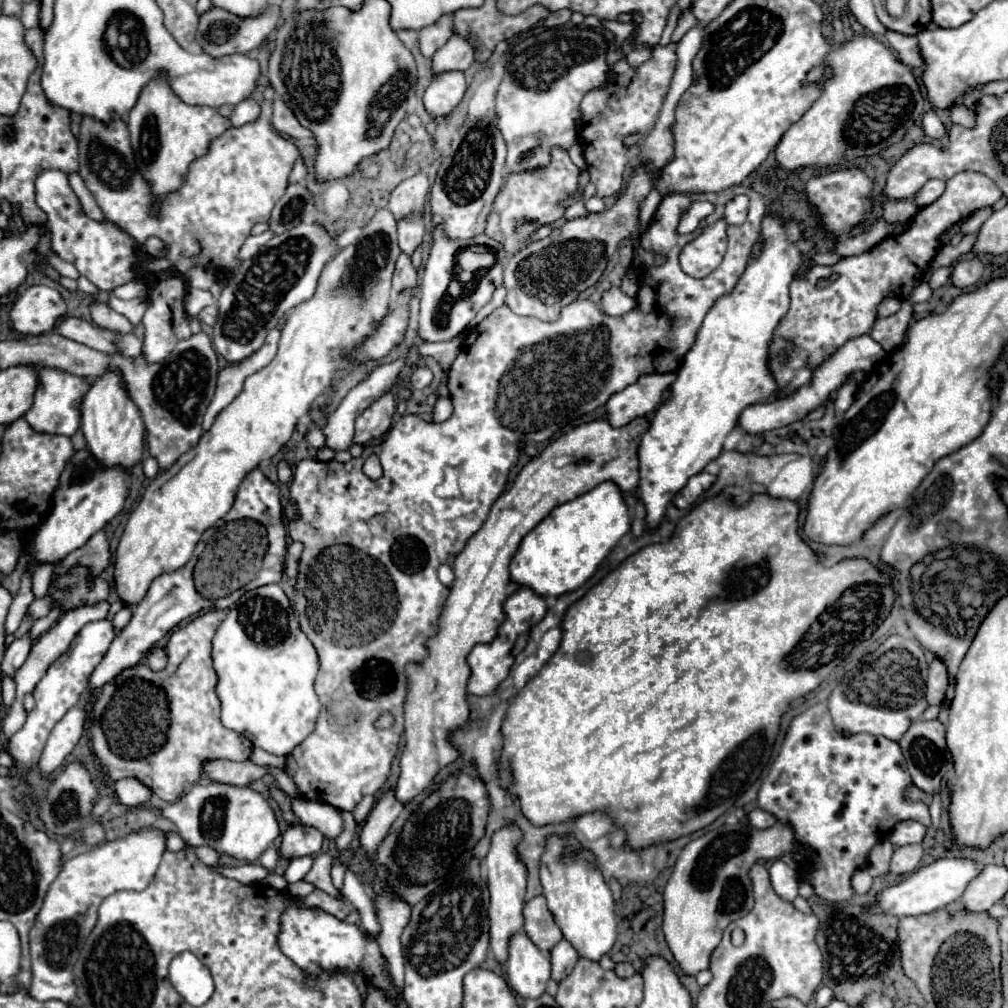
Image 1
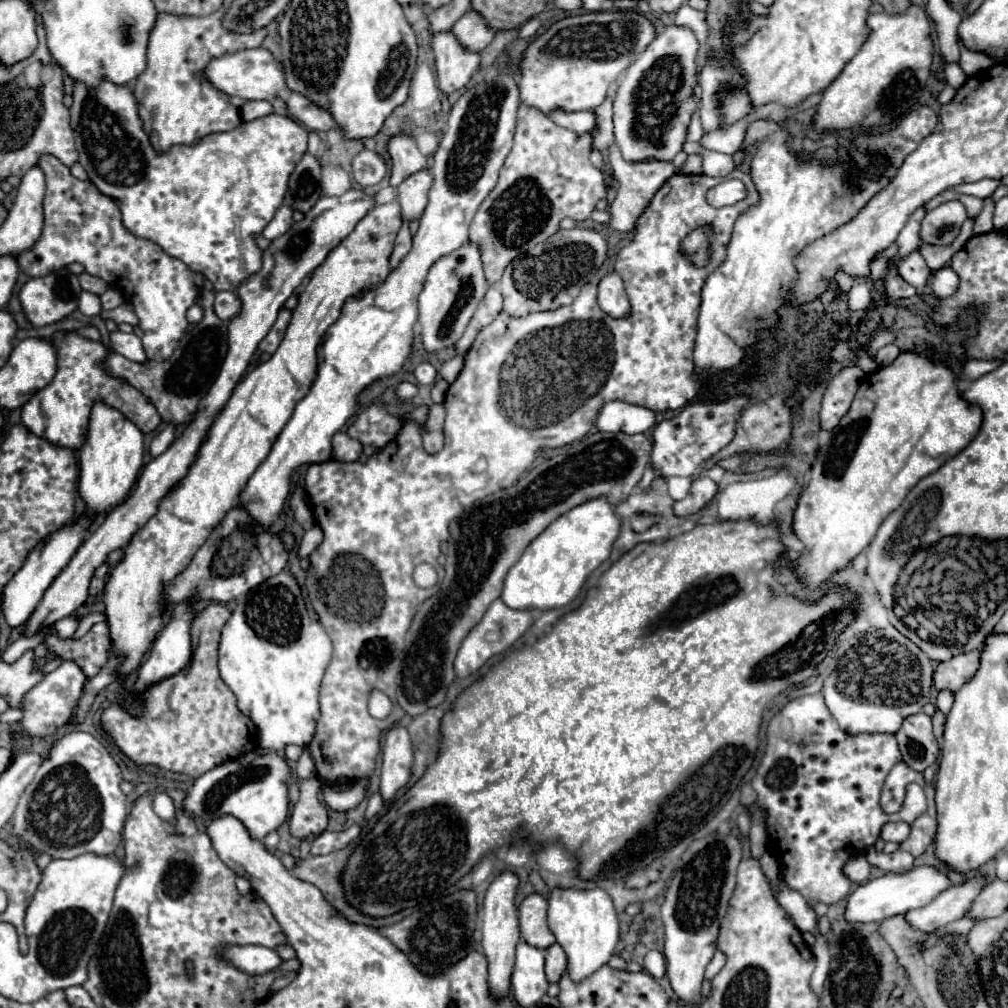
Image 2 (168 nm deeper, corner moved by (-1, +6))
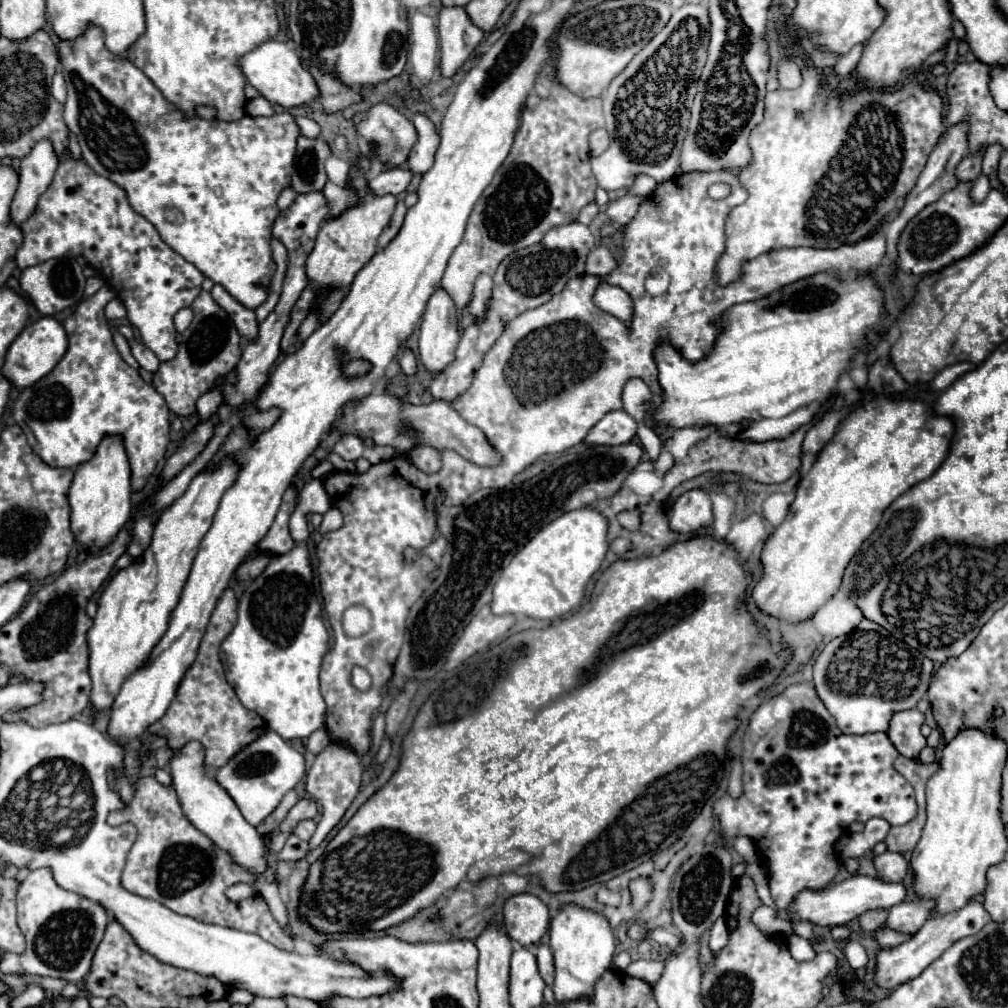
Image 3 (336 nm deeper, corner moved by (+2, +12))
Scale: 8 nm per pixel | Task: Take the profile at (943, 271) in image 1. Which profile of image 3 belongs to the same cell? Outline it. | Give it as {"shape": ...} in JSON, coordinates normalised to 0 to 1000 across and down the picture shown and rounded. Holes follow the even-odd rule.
{"shape":[[[972,172],[972,176],[966,180],[966,186],[964,186],[964,197],[968,201],[972,201],[982,189],[982,182],[980,182],[980,176],[976,172]]]}

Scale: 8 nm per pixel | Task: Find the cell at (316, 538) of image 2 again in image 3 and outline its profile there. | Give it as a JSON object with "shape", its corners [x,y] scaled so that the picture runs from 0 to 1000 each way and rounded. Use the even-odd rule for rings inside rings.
{"shape":[[[329,503],[327,509],[321,509],[321,517],[319,517],[315,527],[317,529],[325,529],[325,527],[333,527],[337,523],[339,523],[339,509],[333,503]]]}

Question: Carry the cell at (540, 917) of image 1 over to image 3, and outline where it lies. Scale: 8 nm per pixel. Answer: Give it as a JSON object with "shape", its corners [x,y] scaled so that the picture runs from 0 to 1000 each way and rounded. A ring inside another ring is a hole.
{"shape":[[[516,886],[500,896],[500,922],[508,934],[524,939],[544,924],[544,900],[530,888]]]}

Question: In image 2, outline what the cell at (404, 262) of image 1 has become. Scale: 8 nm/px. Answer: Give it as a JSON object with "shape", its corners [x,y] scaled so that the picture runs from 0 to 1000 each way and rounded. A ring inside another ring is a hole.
{"shape":[[[400,221],[398,227],[396,227],[396,233],[394,233],[394,239],[392,239],[390,253],[388,253],[388,267],[392,267],[398,261],[398,257],[406,251],[408,241],[410,241],[410,237],[408,237],[408,231],[406,231],[406,223]]]}

